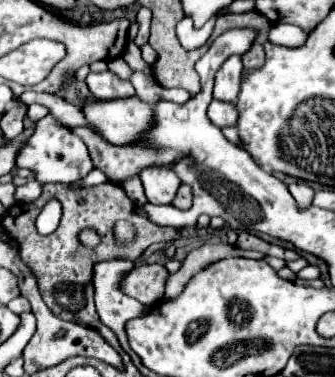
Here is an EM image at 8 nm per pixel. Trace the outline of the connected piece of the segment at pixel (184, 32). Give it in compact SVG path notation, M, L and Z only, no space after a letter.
M185 16L176 26L176 35L183 48L195 50L206 44L213 32L213 26L215 26L215 18L211 18L201 28L195 28L192 18Z

